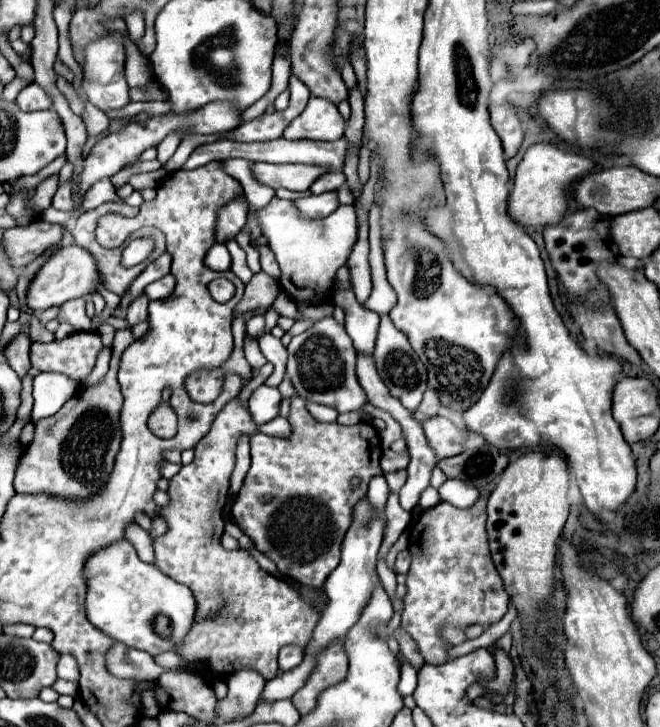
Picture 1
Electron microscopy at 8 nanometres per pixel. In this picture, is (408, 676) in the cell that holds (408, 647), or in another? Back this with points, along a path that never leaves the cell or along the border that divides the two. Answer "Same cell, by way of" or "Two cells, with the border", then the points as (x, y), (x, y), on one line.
Two cells, with the border (401, 653), (409, 660), (409, 663), (411, 663), (412, 668), (418, 670)

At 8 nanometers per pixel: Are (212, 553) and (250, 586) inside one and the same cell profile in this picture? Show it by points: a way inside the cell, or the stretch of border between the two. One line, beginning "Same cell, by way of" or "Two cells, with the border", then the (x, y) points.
Same cell, by way of (226, 567), (243, 583)

